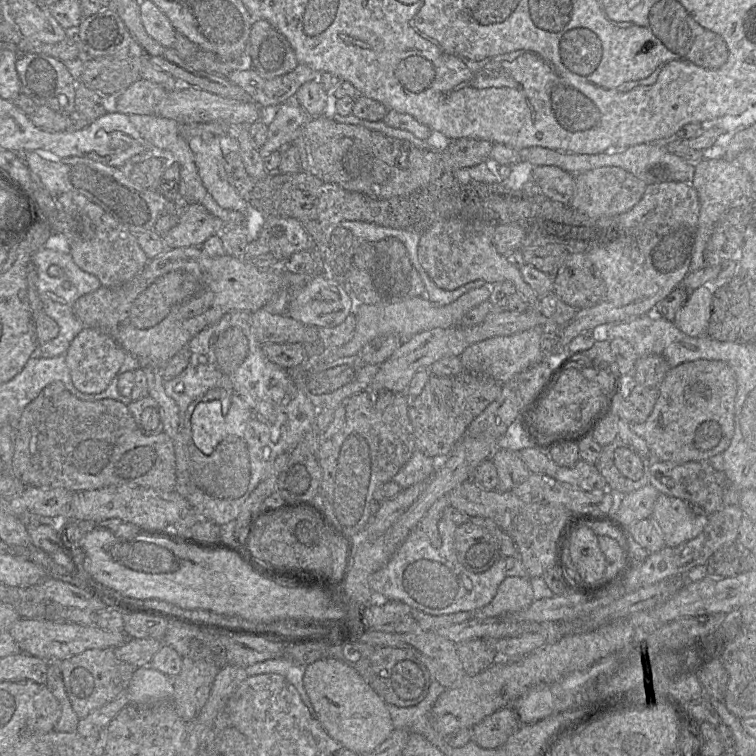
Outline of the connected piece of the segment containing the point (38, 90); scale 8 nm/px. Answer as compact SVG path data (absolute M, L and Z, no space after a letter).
M20 54L16 71L21 82L21 93L32 99L38 106L47 106L57 113L70 116L75 111L77 70L62 61L45 54Z

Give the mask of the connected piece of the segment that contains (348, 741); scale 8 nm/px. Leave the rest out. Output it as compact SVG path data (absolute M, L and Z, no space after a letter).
M322 658L305 668L303 685L318 721L342 748L357 755L372 752L394 730L387 704L349 665L335 658Z

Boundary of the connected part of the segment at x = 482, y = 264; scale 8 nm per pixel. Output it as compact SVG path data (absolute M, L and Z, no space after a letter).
M458 219L437 222L421 235L418 246L420 264L435 284L444 290L453 291L476 280L483 280L488 284L510 281L516 292L526 298L531 308L538 308L539 297L524 281L519 268L497 251L494 244L496 226L490 222Z

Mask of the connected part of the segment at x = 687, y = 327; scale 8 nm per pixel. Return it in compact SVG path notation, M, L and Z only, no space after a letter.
M700 286L690 292L673 321L679 330L692 337L706 335L713 293L711 286Z

